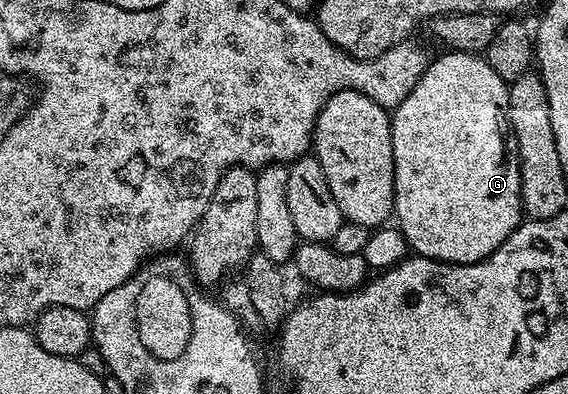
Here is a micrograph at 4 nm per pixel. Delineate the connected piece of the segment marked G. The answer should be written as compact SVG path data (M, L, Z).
M446 51L443 57L435 56L430 66L420 75L416 87L400 103L397 109L393 110L390 118L390 130L392 131L392 155L394 156L394 217L397 228L401 229L407 246L417 256L431 257L437 261L447 261L457 265L471 265L477 261L484 261L512 231L516 231L524 220L522 211L522 188L520 187L520 167L518 166L518 146L510 131L510 119L506 116L508 111L508 95L510 90L507 82L492 71L492 67L486 61L485 56L477 53L462 53Z

